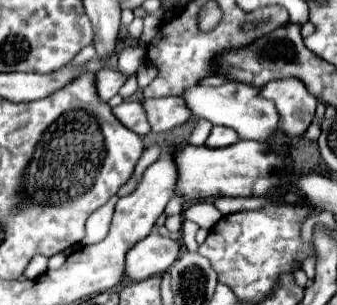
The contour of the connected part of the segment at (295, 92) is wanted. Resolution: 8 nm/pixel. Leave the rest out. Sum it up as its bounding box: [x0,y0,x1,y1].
[259,79,317,137]

